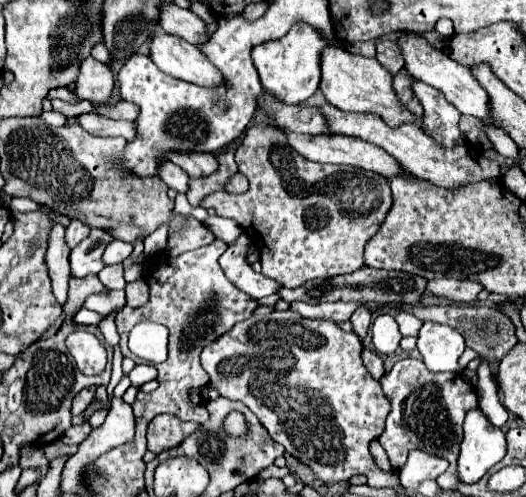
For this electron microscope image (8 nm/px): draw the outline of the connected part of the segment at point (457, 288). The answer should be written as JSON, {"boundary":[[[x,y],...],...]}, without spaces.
{"boundary":[[[452,278],[428,280],[428,286],[426,286],[426,294],[446,296],[456,302],[474,302],[480,290],[482,286],[472,280],[452,280]]]}

